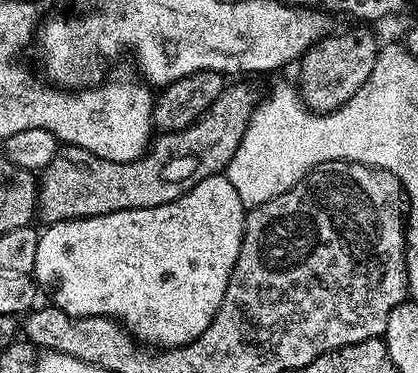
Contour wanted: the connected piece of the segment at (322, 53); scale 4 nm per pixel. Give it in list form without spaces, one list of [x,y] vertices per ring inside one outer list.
[[[357,24],[354,30],[340,30],[319,40],[316,46],[306,50],[299,59],[301,101],[306,108],[317,114],[330,114],[332,110],[347,104],[347,100],[351,100],[351,96],[355,96],[355,92],[367,84],[367,76],[371,76],[371,68],[375,68],[379,41],[369,31],[372,29]]]

